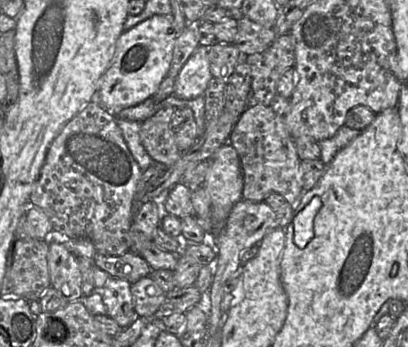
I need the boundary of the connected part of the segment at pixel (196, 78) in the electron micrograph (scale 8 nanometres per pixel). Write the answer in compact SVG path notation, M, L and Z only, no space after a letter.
M199 45L179 72L174 94L182 99L195 99L204 95L213 77L208 57L210 46Z

